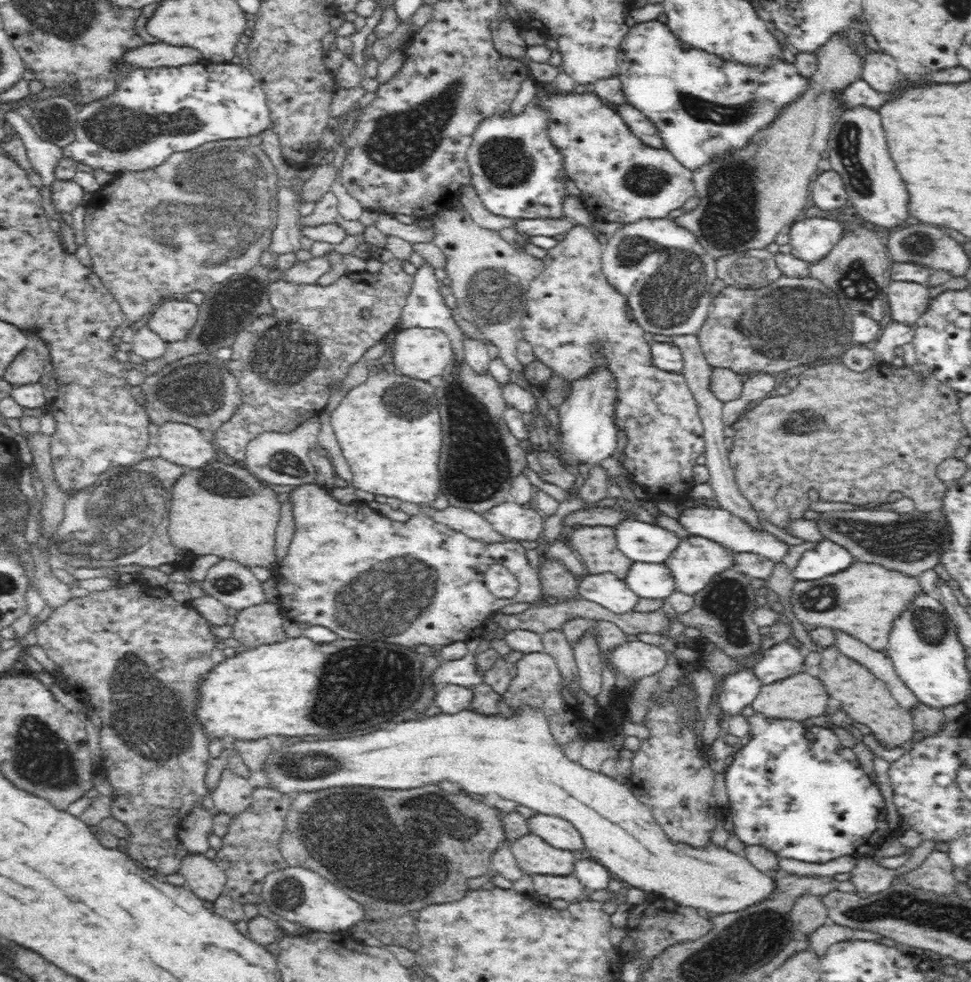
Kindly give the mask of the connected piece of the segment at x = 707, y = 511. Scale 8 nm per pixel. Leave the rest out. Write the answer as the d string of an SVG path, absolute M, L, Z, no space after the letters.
M700 505L692 508L686 508L686 510L680 510L676 522L688 532L688 534L697 537L703 537L711 539L712 541L722 544L722 546L736 551L736 554L742 552L750 552L760 554L769 560L772 560L774 564L784 564L784 558L788 556L790 552L790 546L782 540L778 540L771 534L755 534L750 528L745 526L745 523L727 512L722 508L714 508L711 506Z

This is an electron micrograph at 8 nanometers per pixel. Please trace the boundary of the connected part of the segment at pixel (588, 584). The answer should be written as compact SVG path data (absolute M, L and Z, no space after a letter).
M612 573L585 574L579 578L578 583L579 599L606 606L616 614L632 612L640 599L624 579L618 579Z

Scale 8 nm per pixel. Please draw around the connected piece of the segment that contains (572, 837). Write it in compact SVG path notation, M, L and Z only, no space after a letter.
M540 813L529 821L532 832L536 835L540 835L553 847L572 852L587 849L584 837L579 833L579 830L567 820Z

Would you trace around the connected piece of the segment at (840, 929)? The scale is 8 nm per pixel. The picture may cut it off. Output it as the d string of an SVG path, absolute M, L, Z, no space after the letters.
M828 922L828 924L808 933L806 940L808 940L810 948L812 948L816 954L824 956L833 944L848 941L877 943L880 942L880 940L884 940L884 937L886 936L878 934L877 932L854 930Z

